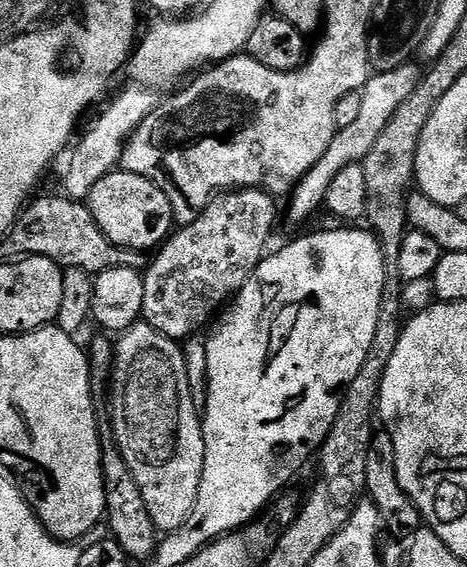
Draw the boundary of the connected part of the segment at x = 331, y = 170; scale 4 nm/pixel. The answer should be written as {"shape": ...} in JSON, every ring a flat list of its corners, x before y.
{"shape":[[408,62,397,70,375,72,368,79,367,85,361,89,363,97,358,117,350,126,336,131,333,142,329,142,329,150,321,154,321,162,317,162,317,166,313,166,313,170,309,170,309,174,305,174,305,178,301,178,301,182,295,186,294,192,290,193,291,205,287,212,293,219,307,220,318,208,322,209,327,202,329,182,333,182,333,178,337,178,337,174,341,174,345,166,362,162,369,150,373,150,373,142,377,142,381,130,389,126,389,118,397,114,397,106,401,106,401,102,405,102,405,98,409,98,409,94,413,94,413,90,419,85,421,72,413,65,414,63]]}

